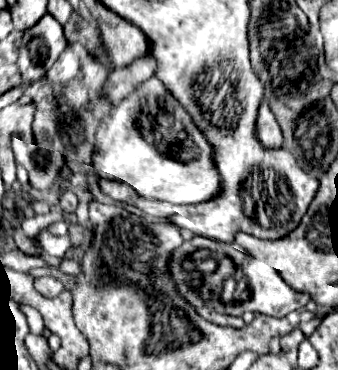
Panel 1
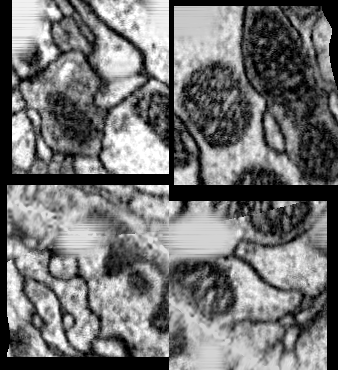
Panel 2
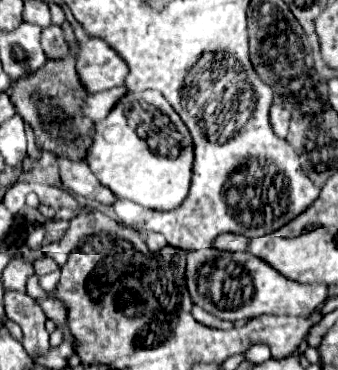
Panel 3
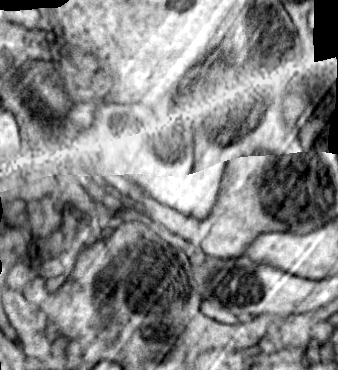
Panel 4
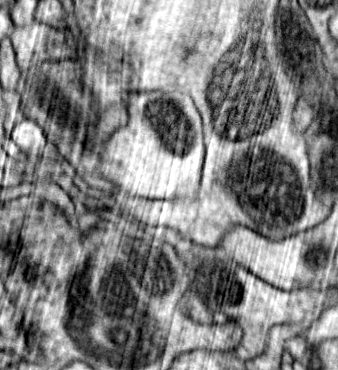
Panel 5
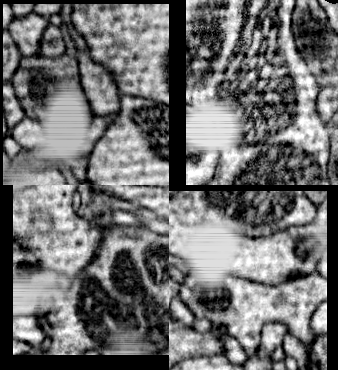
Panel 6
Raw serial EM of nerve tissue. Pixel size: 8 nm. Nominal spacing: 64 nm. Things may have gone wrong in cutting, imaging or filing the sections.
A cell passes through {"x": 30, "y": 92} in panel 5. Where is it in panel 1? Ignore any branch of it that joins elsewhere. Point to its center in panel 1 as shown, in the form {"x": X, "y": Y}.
{"x": 69, "y": 96}

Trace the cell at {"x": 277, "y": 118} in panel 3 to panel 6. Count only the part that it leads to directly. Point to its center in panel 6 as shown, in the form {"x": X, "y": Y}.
{"x": 330, "y": 99}

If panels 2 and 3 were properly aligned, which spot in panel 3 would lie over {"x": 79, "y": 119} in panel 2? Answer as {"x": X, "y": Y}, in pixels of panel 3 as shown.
{"x": 74, "y": 128}

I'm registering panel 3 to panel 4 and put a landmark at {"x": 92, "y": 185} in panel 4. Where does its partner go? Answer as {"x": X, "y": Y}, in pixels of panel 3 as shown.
{"x": 48, "y": 190}

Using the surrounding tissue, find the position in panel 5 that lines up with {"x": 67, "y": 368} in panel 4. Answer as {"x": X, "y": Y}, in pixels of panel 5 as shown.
{"x": 42, "y": 363}

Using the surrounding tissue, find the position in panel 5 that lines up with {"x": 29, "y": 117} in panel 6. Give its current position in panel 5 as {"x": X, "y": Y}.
{"x": 26, "y": 119}

